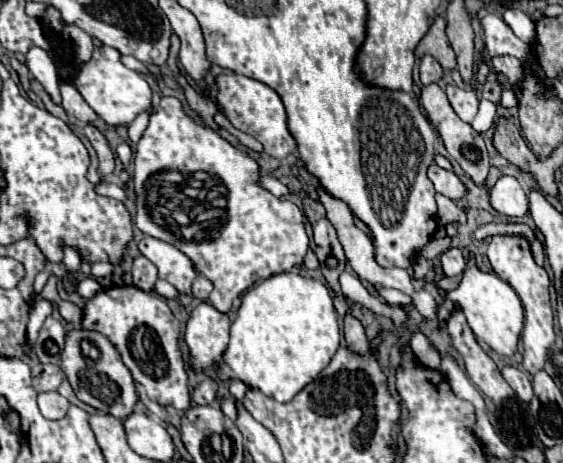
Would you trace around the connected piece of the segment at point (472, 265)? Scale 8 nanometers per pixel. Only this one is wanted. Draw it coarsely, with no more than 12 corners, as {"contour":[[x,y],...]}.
{"contour":[[475,254],[459,304],[475,336],[503,356],[517,352],[523,304],[505,280],[479,270]]}

